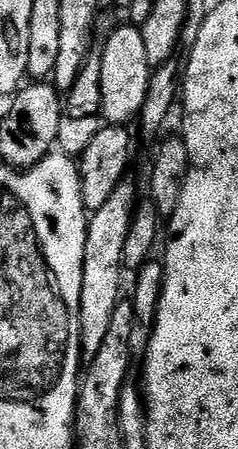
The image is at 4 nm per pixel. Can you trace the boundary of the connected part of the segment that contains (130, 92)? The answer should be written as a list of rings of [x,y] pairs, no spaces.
[[[123,24],[118,30],[109,34],[105,47],[99,51],[101,71],[99,72],[99,88],[103,88],[101,97],[101,117],[106,123],[125,126],[136,119],[143,108],[143,100],[147,100],[149,75],[151,67],[147,60],[147,51],[143,44],[140,26]]]

